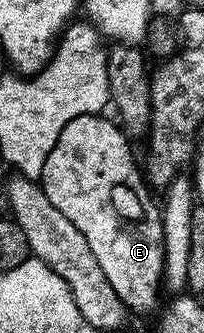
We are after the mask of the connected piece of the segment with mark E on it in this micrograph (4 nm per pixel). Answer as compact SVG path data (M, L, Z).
M100 114L78 116L62 128L62 136L58 136L58 144L50 148L50 156L46 156L46 164L42 164L42 172L38 179L40 187L46 192L46 200L86 236L86 244L90 244L90 252L94 252L94 260L98 260L102 272L106 272L106 280L110 280L110 288L118 292L122 304L132 313L148 314L160 302L162 295L162 275L164 272L164 219L161 207L152 199L145 175L136 167L136 158L132 155L133 143L115 121L104 118Z

